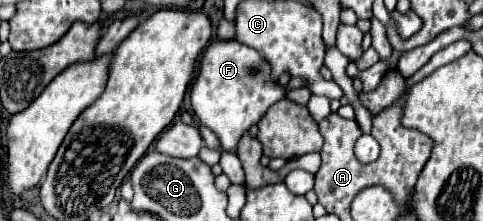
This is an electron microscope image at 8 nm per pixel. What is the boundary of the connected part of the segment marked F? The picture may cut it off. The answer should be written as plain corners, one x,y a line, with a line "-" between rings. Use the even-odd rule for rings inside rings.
236,40
212,42
204,50
198,74
192,82
192,108
200,122
220,138
224,150
234,152
244,132
258,124
274,102
284,98
284,88
270,80
268,68
256,50

